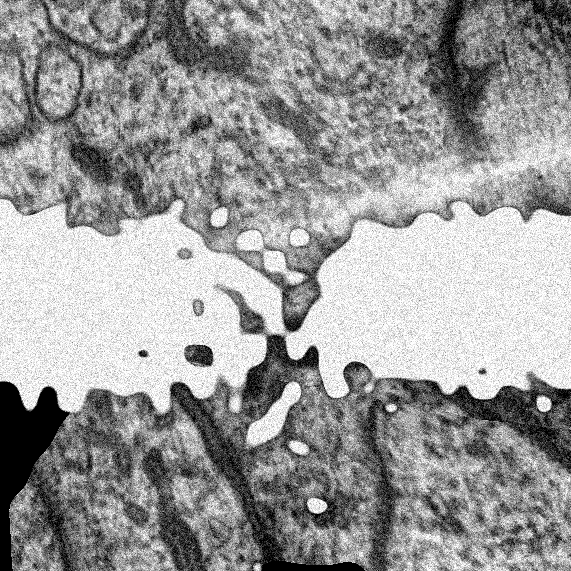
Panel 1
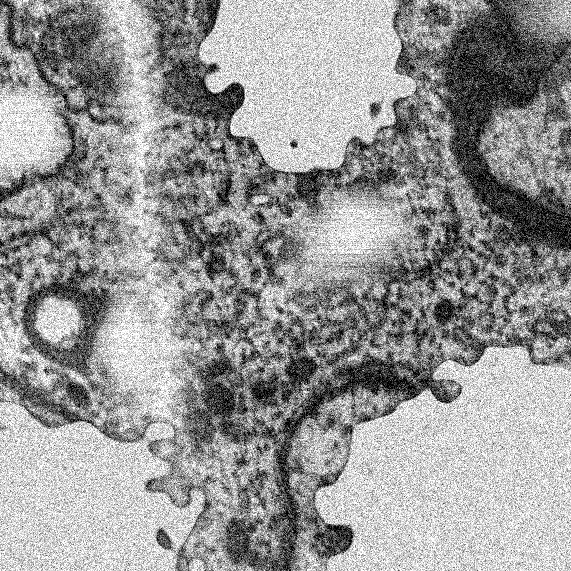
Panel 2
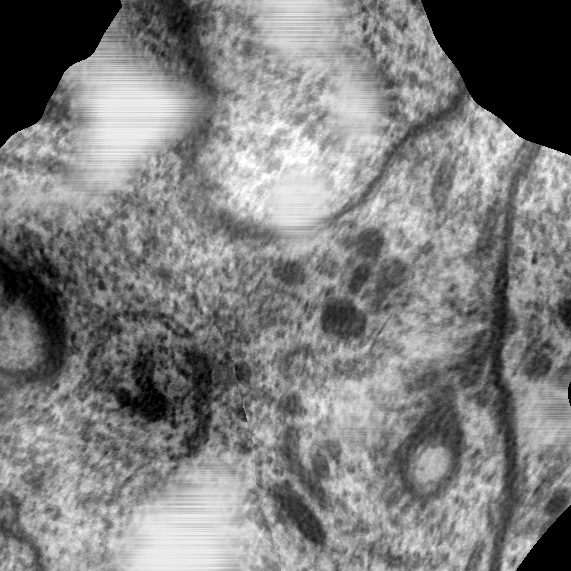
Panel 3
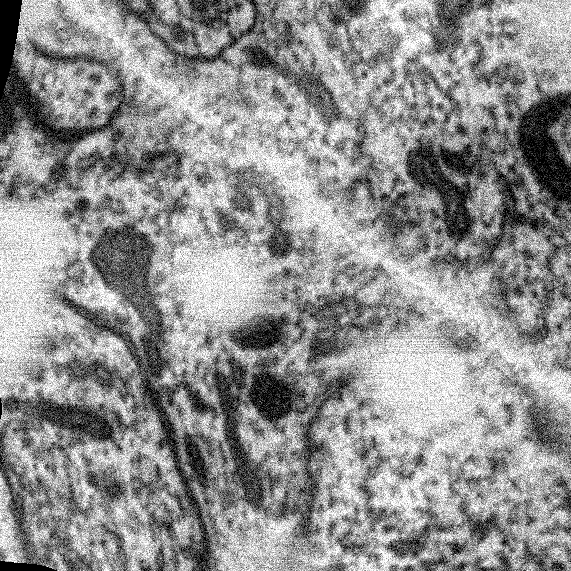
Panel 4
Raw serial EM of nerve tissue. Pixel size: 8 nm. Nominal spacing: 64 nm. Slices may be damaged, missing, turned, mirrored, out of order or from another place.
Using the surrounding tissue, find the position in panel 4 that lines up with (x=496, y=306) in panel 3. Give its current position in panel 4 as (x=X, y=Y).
(x=163, y=404)

